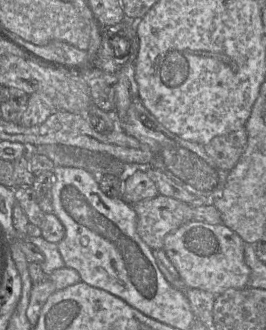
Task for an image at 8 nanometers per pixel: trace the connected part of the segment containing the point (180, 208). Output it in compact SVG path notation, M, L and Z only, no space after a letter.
M161 194L131 206L138 216L138 234L153 250L163 249L169 234L193 220L191 204Z

